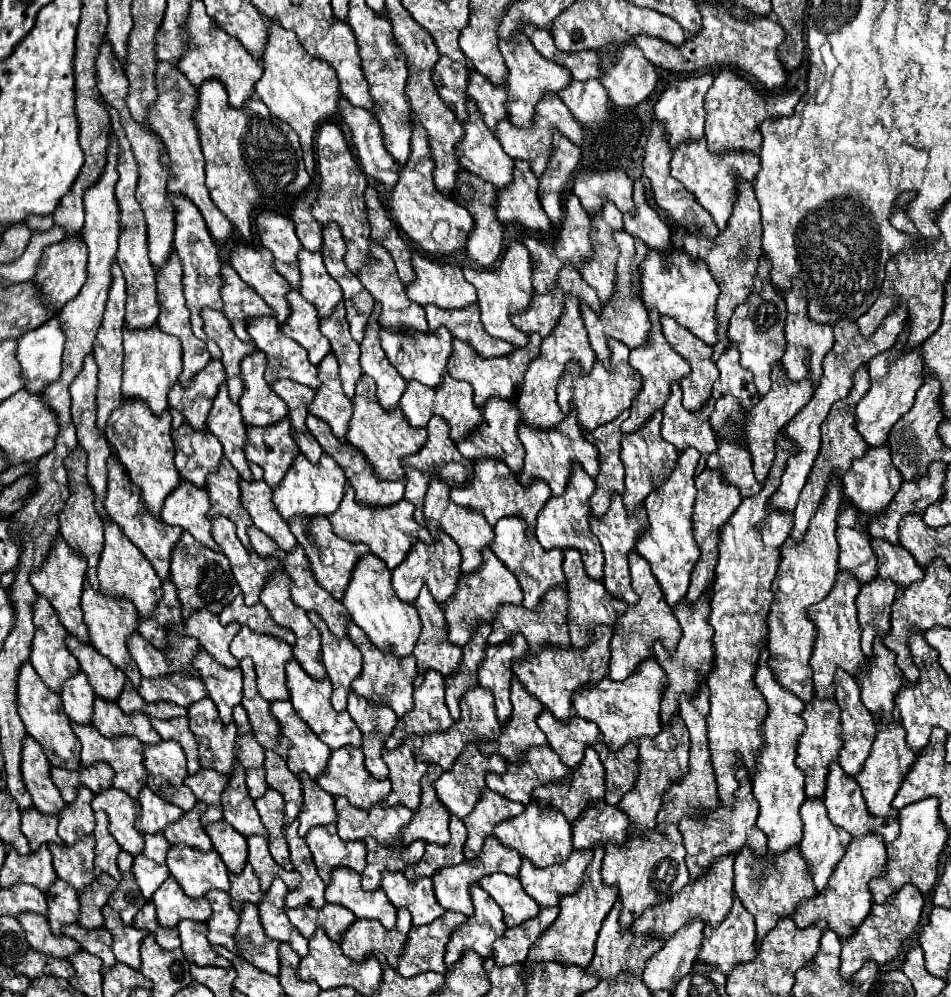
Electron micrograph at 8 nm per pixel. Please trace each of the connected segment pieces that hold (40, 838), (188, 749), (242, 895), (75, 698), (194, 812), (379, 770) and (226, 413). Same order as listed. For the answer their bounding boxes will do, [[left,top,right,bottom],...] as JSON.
[[20,808,62,850],[150,716,200,774],[228,862,262,912],[60,670,94,724],[164,800,210,850],[348,692,396,778],[206,384,252,480]]

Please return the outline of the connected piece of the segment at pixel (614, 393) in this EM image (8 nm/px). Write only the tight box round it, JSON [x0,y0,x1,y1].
[558,338,640,430]

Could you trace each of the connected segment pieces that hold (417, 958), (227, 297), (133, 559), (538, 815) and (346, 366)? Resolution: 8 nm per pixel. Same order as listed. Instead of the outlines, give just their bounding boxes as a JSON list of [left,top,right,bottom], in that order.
[[396,910,466,978],[222,264,272,340],[98,518,162,616],[494,798,572,868],[320,300,362,398]]

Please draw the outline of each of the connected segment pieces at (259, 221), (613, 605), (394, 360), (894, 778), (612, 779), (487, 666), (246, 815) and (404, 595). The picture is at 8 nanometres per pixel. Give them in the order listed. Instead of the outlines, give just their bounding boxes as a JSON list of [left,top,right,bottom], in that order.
[[256,210,302,288],[564,548,626,648],[380,328,452,388],[856,718,916,818],[594,742,638,806],[478,634,528,724],[222,762,268,836],[392,530,462,602]]

